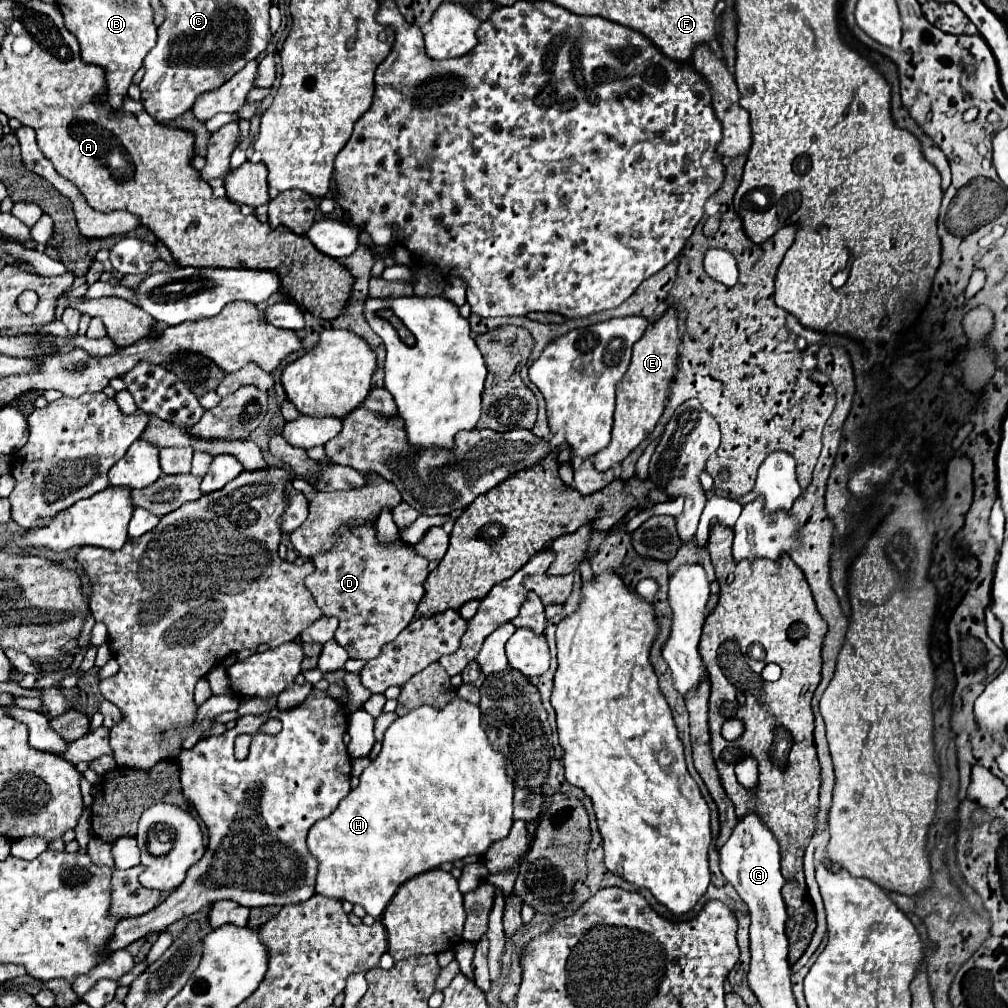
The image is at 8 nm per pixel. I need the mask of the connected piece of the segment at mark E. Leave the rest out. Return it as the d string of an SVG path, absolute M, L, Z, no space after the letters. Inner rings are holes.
M664 313L660 321L656 321L650 331L644 333L644 337L634 345L632 361L626 371L626 375L620 379L616 387L616 411L614 411L614 429L612 429L612 441L606 449L598 451L592 461L598 471L606 471L612 465L620 463L626 455L630 455L656 427L660 415L664 413L666 399L668 399L668 385L674 375L674 367L678 365L678 315L676 313Z

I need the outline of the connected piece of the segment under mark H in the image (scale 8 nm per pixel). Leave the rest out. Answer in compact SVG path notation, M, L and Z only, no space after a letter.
M454 697L450 703L446 703L440 709L434 705L422 705L414 711L410 711L408 715L398 717L388 727L388 731L384 735L380 755L360 775L360 785L356 789L352 789L344 797L344 801L340 801L338 809L332 815L314 823L310 833L308 833L308 847L320 863L320 871L318 871L318 879L316 879L316 893L320 893L324 897L334 897L334 899L348 899L354 905L358 903L366 909L366 913L370 913L372 917L378 919L384 913L384 909L388 907L390 899L396 895L398 887L402 883L406 883L408 879L412 879L420 873L426 873L430 869L436 869L442 863L464 859L466 855L484 855L494 841L504 839L508 835L512 823L514 823L514 819L512 819L512 791L514 791L514 781L506 775L506 757L500 751L496 751L492 747L492 743L488 741L488 735L480 723L478 705L472 705L466 699Z

